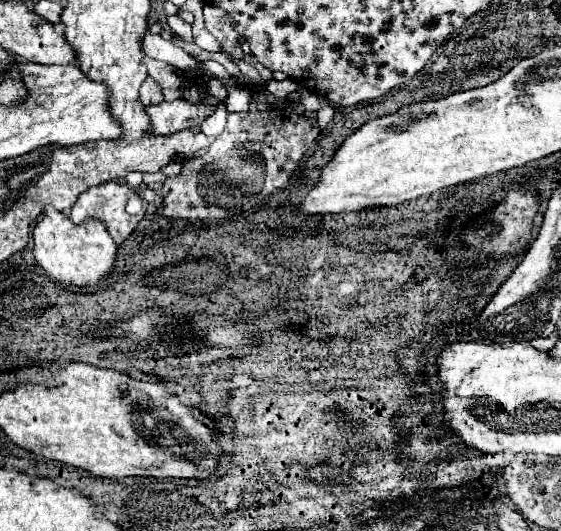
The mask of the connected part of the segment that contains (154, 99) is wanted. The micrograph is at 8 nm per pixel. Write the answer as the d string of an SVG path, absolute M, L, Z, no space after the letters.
M147 77L145 83L141 85L141 103L143 105L157 105L163 101L163 91L161 87L155 83L155 79Z

